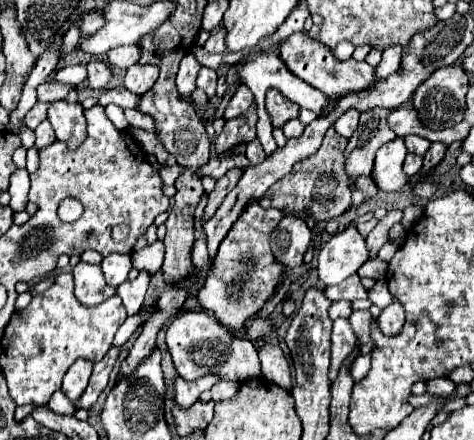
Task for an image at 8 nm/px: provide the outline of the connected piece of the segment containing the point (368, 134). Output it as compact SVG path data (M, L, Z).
M371 109L371 111L361 113L359 127L351 135L349 145L345 149L345 169L347 169L349 181L351 181L353 205L367 201L367 195L363 195L361 191L355 189L355 177L357 175L371 177L375 151L397 137L395 131L389 129L389 123L387 123L389 113L393 113L393 111L391 109Z

